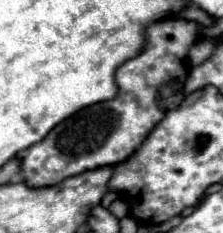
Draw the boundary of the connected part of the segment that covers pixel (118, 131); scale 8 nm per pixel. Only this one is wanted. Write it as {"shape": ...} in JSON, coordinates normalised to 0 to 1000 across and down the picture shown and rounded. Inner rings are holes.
{"shape":[[[771,73],[664,107],[646,142],[646,219],[520,296],[520,416],[350,476],[341,494],[251,536],[179,614],[126,631],[99,657],[90,742],[108,751],[108,785],[126,803],[233,803],[296,760],[565,691],[637,622],[646,588],[691,554],[691,536],[735,502],[735,476],[717,476],[700,451],[709,373],[762,339],[834,348],[852,296],[843,210],[888,176],[888,159],[897,116],[879,90]],[[215,674],[296,691],[296,717],[269,734],[215,734],[197,717]]]}

